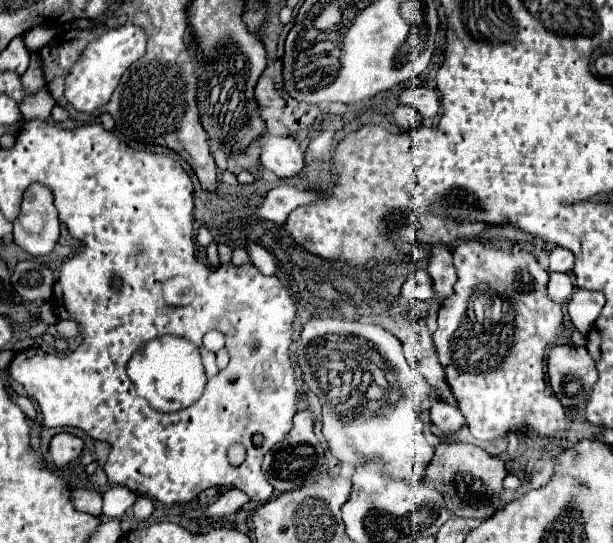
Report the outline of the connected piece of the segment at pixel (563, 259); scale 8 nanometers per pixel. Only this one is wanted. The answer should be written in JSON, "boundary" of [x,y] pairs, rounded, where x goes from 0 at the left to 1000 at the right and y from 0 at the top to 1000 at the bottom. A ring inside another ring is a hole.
{"boundary":[[[905,455],[896,470],[896,499],[931,503],[935,499],[935,466],[918,455]]]}

